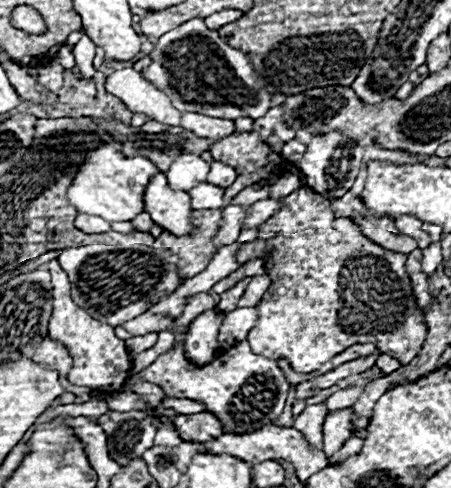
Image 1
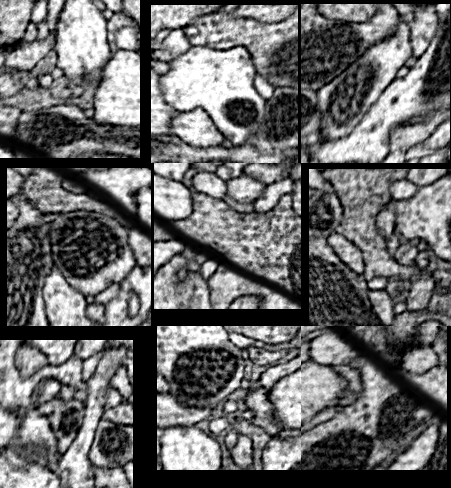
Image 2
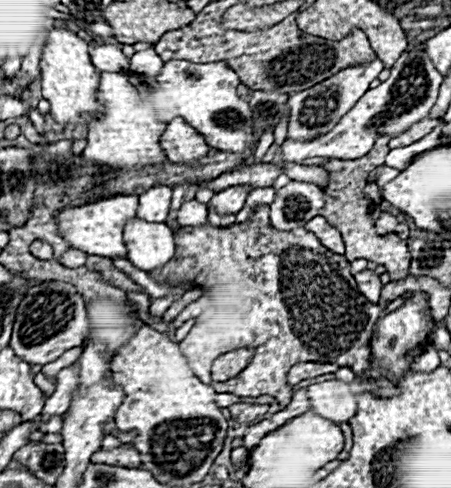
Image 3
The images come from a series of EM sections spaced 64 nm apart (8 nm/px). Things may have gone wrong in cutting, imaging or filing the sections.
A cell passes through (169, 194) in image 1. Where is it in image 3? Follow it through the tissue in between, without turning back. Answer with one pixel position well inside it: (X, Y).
(149, 246)

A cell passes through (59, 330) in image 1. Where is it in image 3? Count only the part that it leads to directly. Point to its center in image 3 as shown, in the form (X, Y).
(13, 384)

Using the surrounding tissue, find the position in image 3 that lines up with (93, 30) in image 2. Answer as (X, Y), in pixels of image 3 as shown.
(73, 54)

